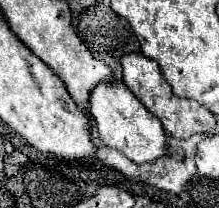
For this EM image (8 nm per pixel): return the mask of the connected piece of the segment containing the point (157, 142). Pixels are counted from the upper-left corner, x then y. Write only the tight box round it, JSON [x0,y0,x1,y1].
[88,83,166,163]

